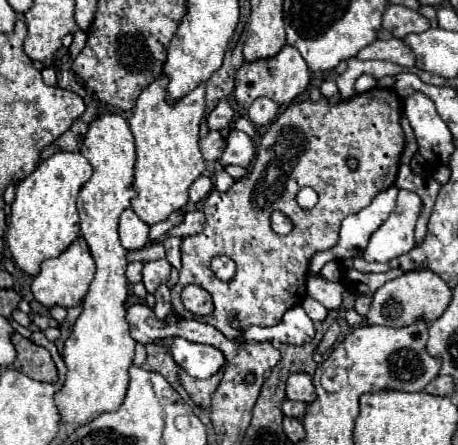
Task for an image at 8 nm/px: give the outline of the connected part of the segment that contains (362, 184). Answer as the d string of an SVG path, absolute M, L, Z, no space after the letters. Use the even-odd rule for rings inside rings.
M373 88L365 94L357 94L355 98L339 104L329 104L327 98L321 98L319 102L303 100L291 104L263 134L255 162L251 164L247 176L237 180L227 192L213 190L205 198L203 208L207 222L203 232L183 238L181 244L183 268L179 272L179 282L171 290L171 302L175 314L181 318L197 318L205 324L215 326L229 340L237 340L241 332L247 330L249 326L275 326L289 308L299 306L307 296L307 268L313 254L333 248L333 244L337 244L339 240L341 220L345 216L351 216L353 212L359 212L361 208L367 208L379 192L395 184L399 160L405 148L405 134L399 124L401 108L403 102L391 88ZM349 158L357 160L355 168L347 164ZM303 186L311 186L319 194L319 202L311 210L303 210L295 202L295 194ZM273 210L281 210L291 218L293 222L291 234L279 236L271 230L269 216ZM219 254L231 256L237 264L237 274L229 284L217 280L215 274L209 270L209 260ZM189 284L199 284L213 296L215 304L213 314L193 316L189 310L185 310L181 302L181 290ZM233 314L239 318L239 328L231 328L229 324L229 318Z

